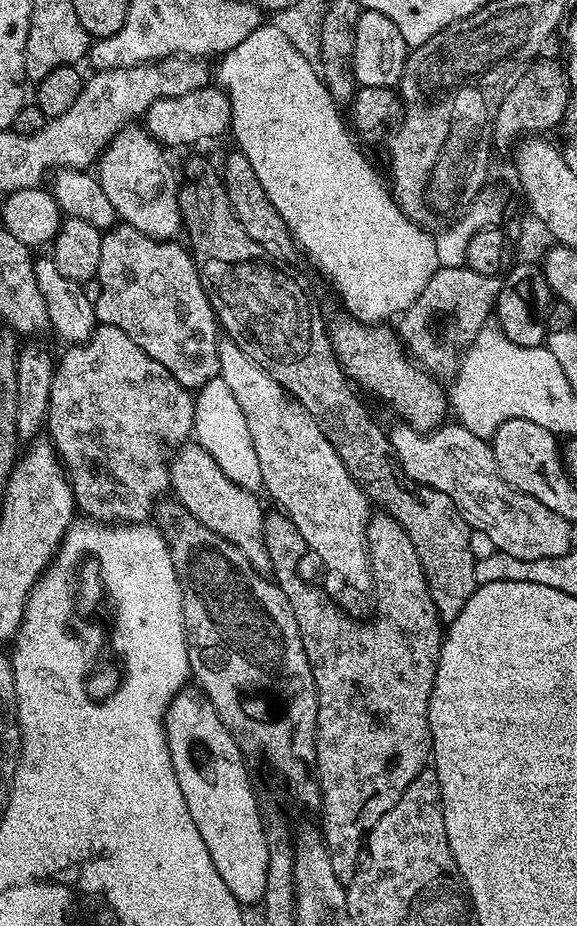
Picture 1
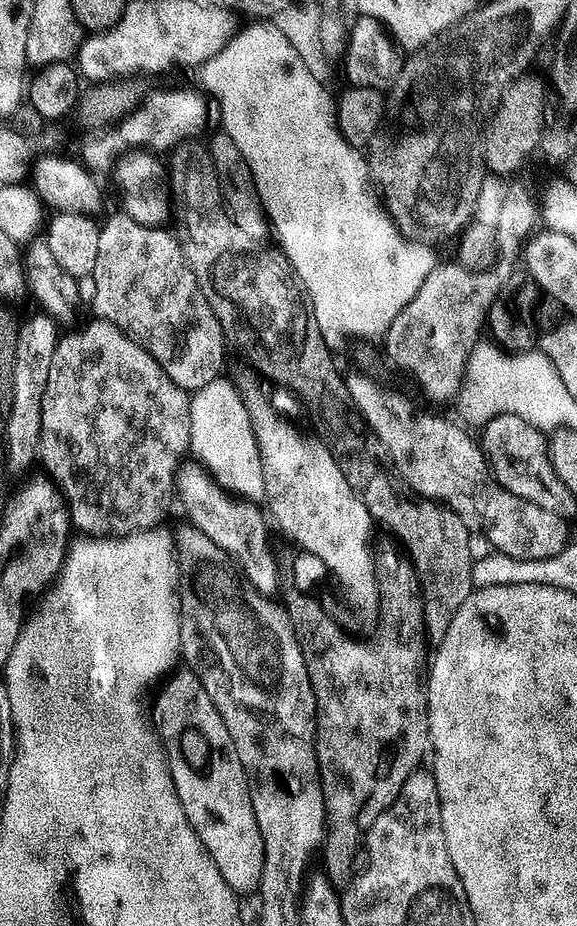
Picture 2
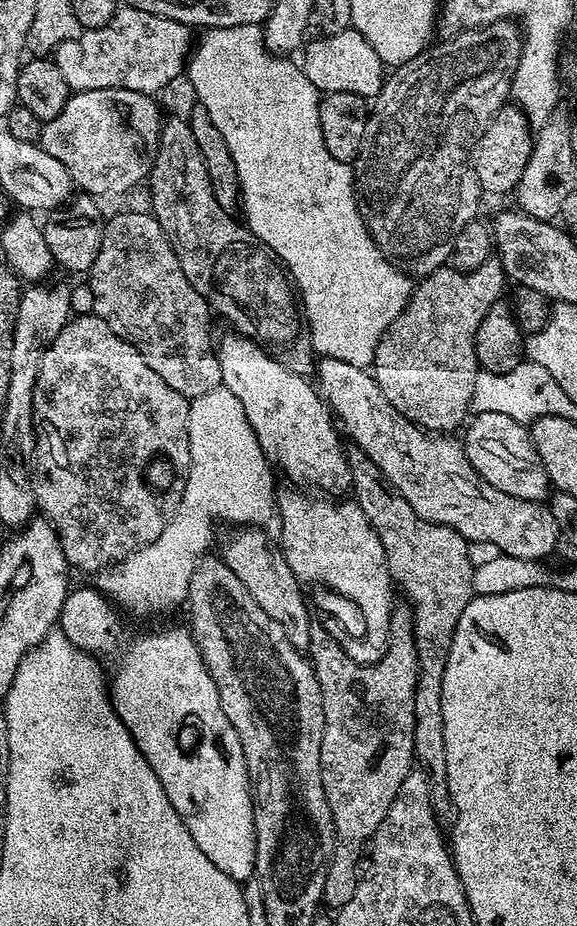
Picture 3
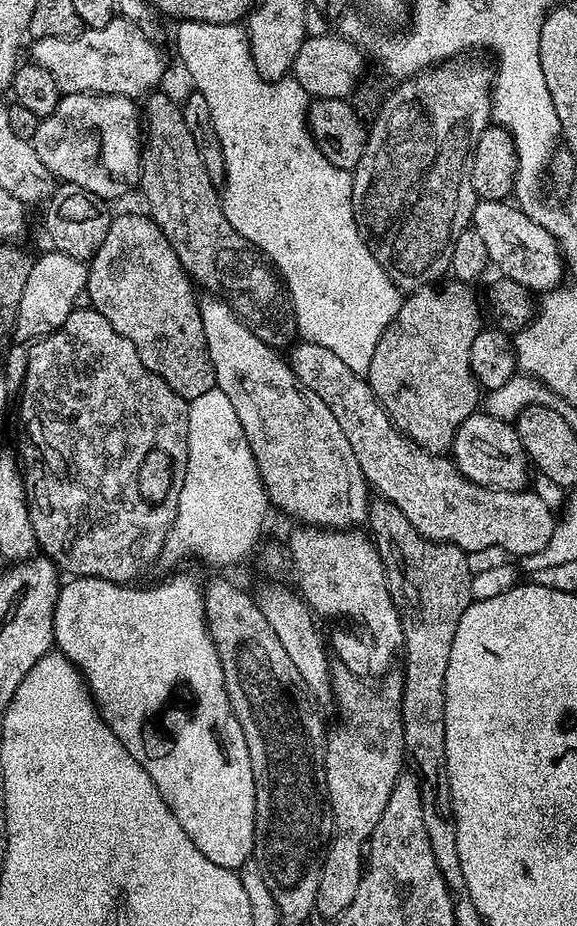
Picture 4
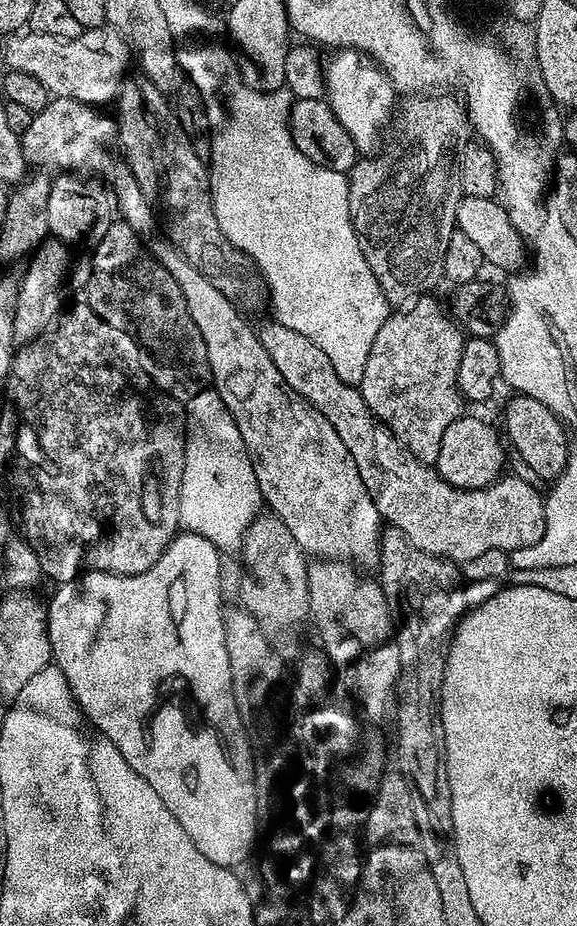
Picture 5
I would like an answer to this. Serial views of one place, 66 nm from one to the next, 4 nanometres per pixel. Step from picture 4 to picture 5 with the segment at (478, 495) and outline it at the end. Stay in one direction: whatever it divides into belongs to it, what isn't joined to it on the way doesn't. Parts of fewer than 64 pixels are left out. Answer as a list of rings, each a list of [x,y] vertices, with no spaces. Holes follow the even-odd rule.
[[[269,322],[263,329],[259,329],[258,335],[262,346],[266,350],[266,354],[270,354],[270,358],[274,362],[274,366],[278,366],[278,374],[282,374],[285,384],[292,389],[293,392],[308,404],[313,404],[320,413],[330,422],[330,426],[334,426],[334,430],[338,430],[338,438],[342,438],[342,446],[346,446],[346,450],[350,450],[350,458],[354,458],[354,466],[358,466],[358,474],[362,474],[362,482],[366,482],[366,490],[370,490],[370,498],[374,498],[374,506],[378,506],[378,514],[381,521],[385,525],[402,530],[402,534],[408,541],[413,544],[418,550],[422,550],[431,556],[441,556],[444,560],[450,560],[457,566],[463,566],[466,562],[470,562],[470,558],[478,558],[478,554],[482,554],[485,550],[502,550],[506,553],[517,551],[519,548],[528,548],[534,546],[542,538],[544,528],[544,499],[545,497],[532,485],[527,485],[526,482],[518,476],[511,474],[505,475],[503,478],[496,481],[495,484],[489,484],[487,488],[455,488],[450,486],[444,480],[440,479],[435,467],[424,464],[420,460],[416,460],[400,445],[395,436],[387,426],[384,425],[377,416],[372,413],[366,406],[366,402],[362,398],[359,387],[342,382],[342,378],[338,378],[338,374],[334,370],[334,366],[330,366],[330,358],[326,358],[326,354],[322,354],[322,350],[318,350],[318,346],[314,346],[314,342],[310,342],[310,338],[302,338],[302,334],[298,334],[298,330],[290,330],[286,326],[275,322]]]

